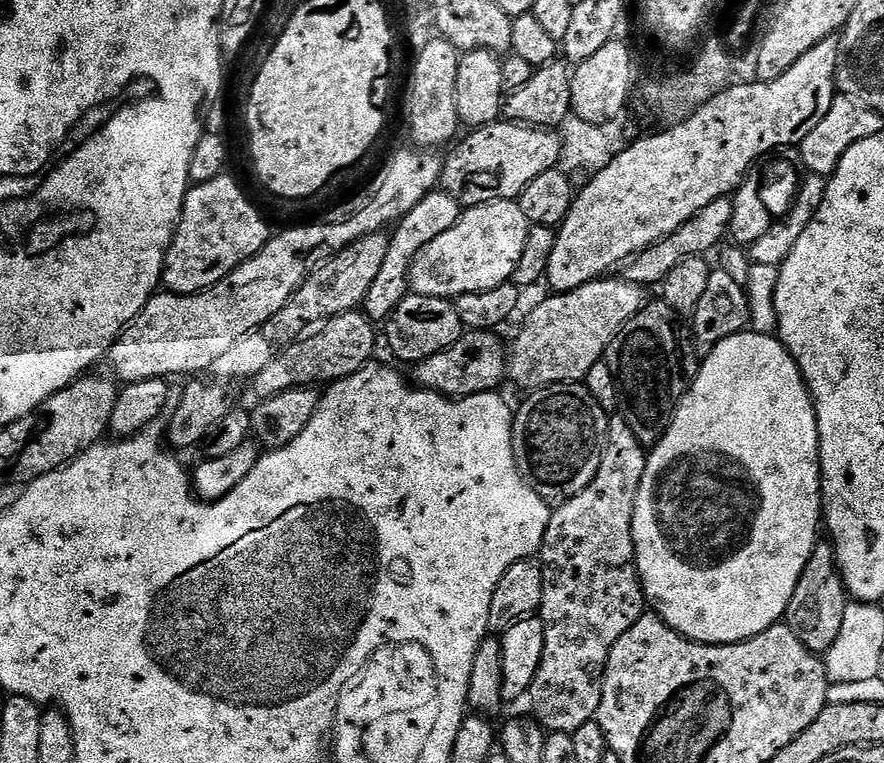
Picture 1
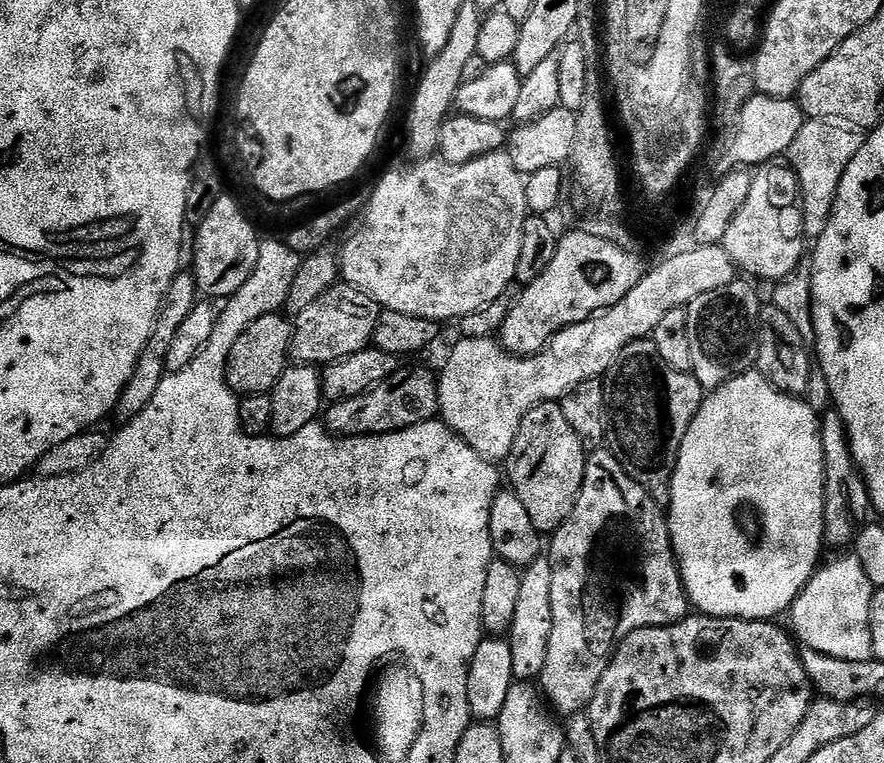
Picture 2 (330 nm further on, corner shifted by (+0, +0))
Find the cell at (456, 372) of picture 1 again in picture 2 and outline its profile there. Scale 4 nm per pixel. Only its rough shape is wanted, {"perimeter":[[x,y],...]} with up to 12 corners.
{"perimeter":[[404,366],[329,403],[333,436],[381,436],[437,419],[437,377]]}

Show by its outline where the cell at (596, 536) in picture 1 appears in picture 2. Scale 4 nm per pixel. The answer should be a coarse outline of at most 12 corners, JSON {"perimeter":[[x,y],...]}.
{"perimeter":[[607,450],[550,536],[538,684],[591,704],[690,601],[661,505]]}

